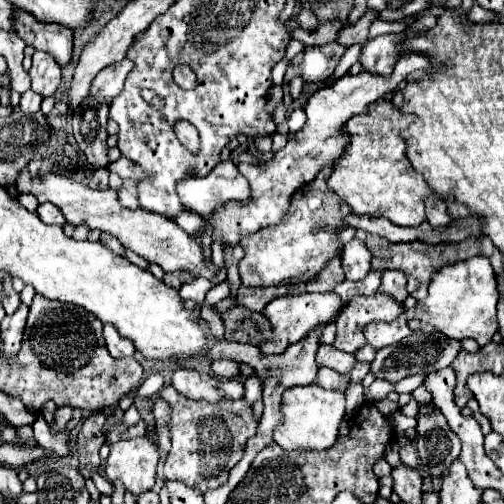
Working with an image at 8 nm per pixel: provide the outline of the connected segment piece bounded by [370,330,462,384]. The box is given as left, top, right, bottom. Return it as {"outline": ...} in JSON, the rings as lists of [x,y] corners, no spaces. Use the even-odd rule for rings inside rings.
{"outline":[[[416,330],[410,334],[410,338],[404,338],[402,342],[394,344],[394,346],[386,346],[386,348],[378,350],[374,362],[370,364],[370,370],[374,372],[376,378],[382,378],[382,380],[396,384],[402,378],[412,376],[412,374],[420,374],[420,372],[430,374],[430,372],[436,372],[440,368],[450,366],[460,350],[462,350],[462,346],[458,340],[446,338],[444,334],[426,334],[426,332]]]}

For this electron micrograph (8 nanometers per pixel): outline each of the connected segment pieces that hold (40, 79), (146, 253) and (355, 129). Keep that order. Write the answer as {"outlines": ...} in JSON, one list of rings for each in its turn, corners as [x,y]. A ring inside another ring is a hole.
{"outlines":[[[[34,52],[32,58],[32,68],[30,68],[30,80],[32,80],[32,90],[50,96],[56,92],[60,84],[60,66],[56,60],[46,54],[46,52]]],[[[22,170],[18,180],[16,180],[16,190],[18,194],[22,192],[30,192],[38,198],[38,202],[52,202],[56,204],[64,218],[68,222],[72,222],[74,226],[86,224],[90,226],[90,230],[98,228],[100,232],[108,232],[112,236],[116,236],[122,246],[126,250],[136,252],[138,256],[146,258],[152,264],[158,264],[164,272],[190,272],[194,276],[204,276],[208,280],[216,278],[218,268],[214,266],[214,262],[204,254],[200,242],[196,238],[192,238],[190,234],[186,234],[174,220],[160,216],[160,214],[152,214],[148,210],[128,210],[118,202],[116,190],[108,188],[90,188],[86,182],[78,182],[70,176],[64,174],[38,174],[32,176],[28,170]]],[[[378,100],[370,104],[368,114],[354,116],[346,122],[350,142],[344,156],[334,166],[328,186],[352,208],[354,214],[386,218],[396,226],[418,226],[426,220],[424,200],[428,196],[438,198],[438,194],[420,174],[414,172],[410,160],[406,158],[402,132],[408,128],[410,120],[412,118],[392,106],[390,100]]]]}

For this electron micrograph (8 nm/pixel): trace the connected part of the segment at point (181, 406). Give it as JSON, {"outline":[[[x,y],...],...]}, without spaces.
{"outline":[[[164,386],[160,390],[160,398],[170,406],[168,430],[172,440],[172,450],[164,462],[164,476],[168,480],[180,480],[190,488],[198,488],[200,492],[224,484],[230,468],[242,458],[246,440],[256,434],[258,424],[252,418],[252,406],[246,404],[244,408],[244,400],[230,398],[220,398],[218,402],[190,400],[178,394],[178,390],[172,386]]]}

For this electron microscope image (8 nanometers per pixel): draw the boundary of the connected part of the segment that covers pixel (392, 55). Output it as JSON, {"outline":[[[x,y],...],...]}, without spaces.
{"outline":[[[382,34],[376,36],[374,40],[368,40],[360,54],[362,68],[376,74],[390,74],[394,62],[400,56],[404,40],[406,40],[404,34]]]}

